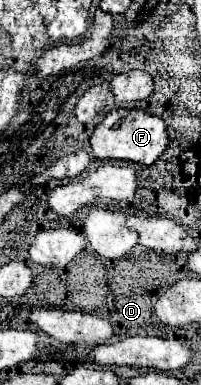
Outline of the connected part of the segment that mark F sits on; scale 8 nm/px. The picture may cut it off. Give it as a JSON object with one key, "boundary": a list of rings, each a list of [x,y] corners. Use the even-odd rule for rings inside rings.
{"boundary":[[[112,110],[94,130],[92,138],[92,154],[96,158],[110,160],[132,160],[138,164],[154,164],[168,146],[168,130],[162,118],[144,112],[144,110]]]}

